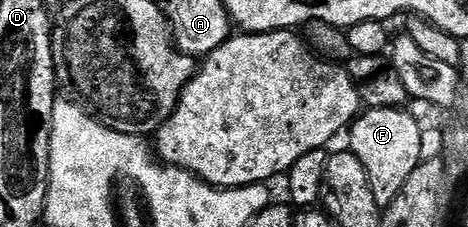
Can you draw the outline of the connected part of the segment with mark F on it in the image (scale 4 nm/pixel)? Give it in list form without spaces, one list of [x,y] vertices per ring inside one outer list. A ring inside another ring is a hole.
[[[405,108],[396,109],[369,109],[361,114],[349,126],[350,133],[349,152],[364,163],[364,171],[368,171],[368,179],[372,187],[372,195],[376,195],[376,203],[380,206],[392,204],[396,195],[408,183],[412,171],[421,165],[422,155],[422,130],[423,126],[412,114],[406,113]]]

